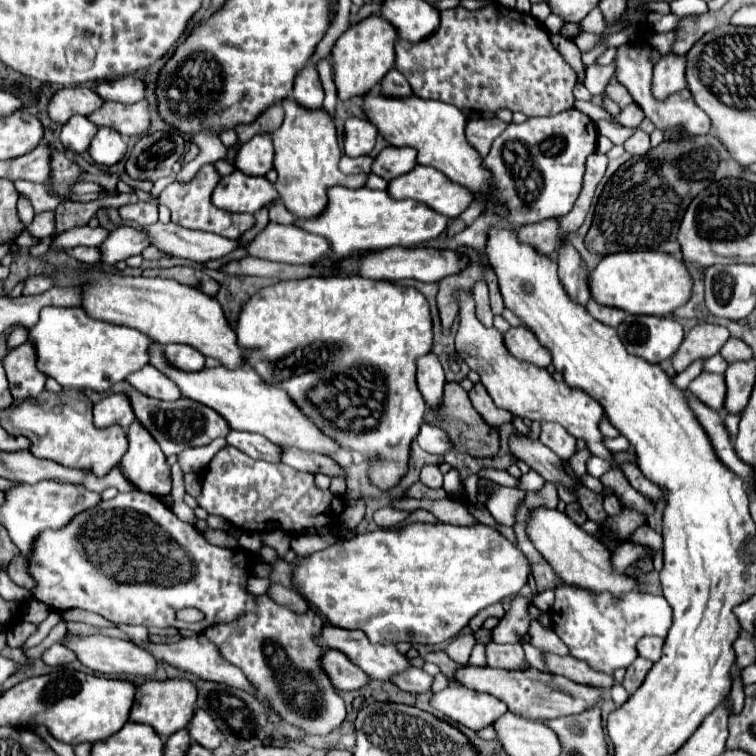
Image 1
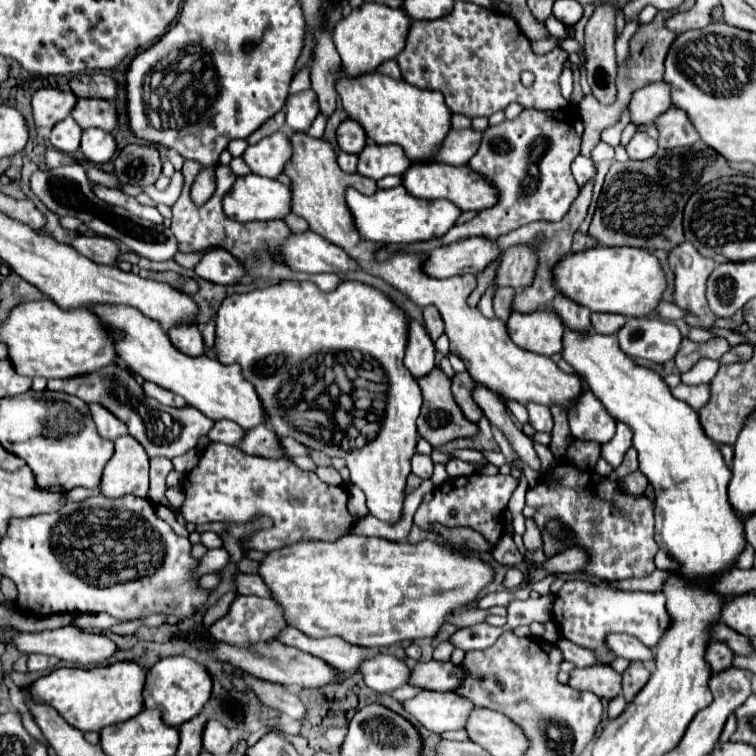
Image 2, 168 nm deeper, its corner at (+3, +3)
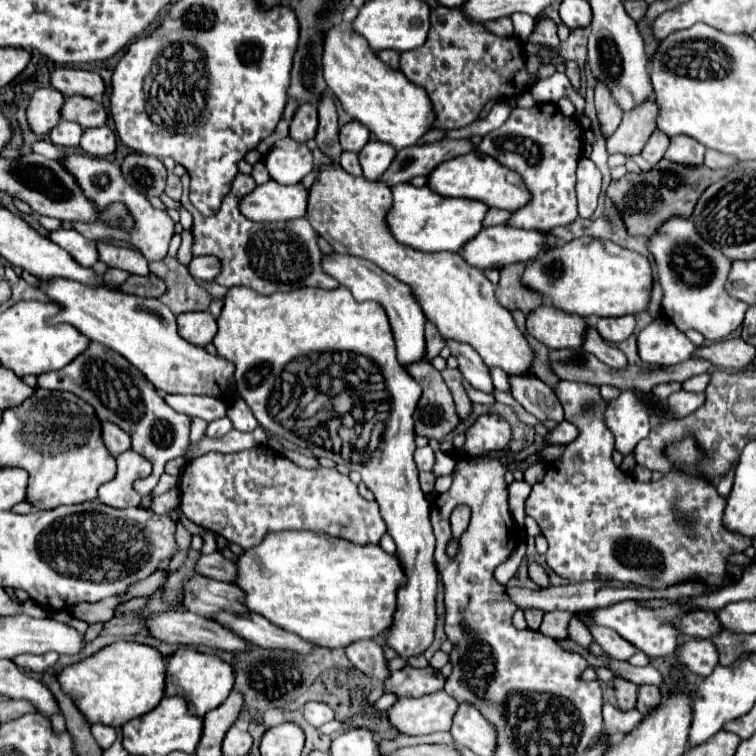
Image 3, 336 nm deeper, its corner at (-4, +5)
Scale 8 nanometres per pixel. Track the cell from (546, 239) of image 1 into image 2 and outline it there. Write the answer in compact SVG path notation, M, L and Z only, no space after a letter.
M510 246L498 264L496 284L498 286L512 286L512 288L526 288L532 284L534 278L534 250L524 246Z

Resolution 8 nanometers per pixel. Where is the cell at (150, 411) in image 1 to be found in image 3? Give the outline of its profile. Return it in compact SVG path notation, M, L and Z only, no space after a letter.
M93 342L89 350L77 356L63 370L41 374L39 388L73 392L79 398L87 400L95 408L101 420L109 420L119 428L123 428L131 436L131 448L143 454L153 464L153 472L151 472L153 482L157 482L159 476L163 474L165 462L185 456L191 444L189 442L191 418L167 406L165 400L157 394L155 386L147 378L143 378L141 372L131 362L127 362L125 358L117 356L113 350L97 342Z

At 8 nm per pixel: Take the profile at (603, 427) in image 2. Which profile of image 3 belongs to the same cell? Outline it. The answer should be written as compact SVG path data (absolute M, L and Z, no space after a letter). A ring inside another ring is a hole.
M561 380L555 388L557 398L563 404L565 420L579 428L579 436L567 444L563 456L551 466L547 464L547 474L541 482L533 484L533 490L525 502L527 516L535 518L543 536L549 542L545 554L547 564L561 578L569 582L583 580L621 580L637 582L653 588L665 588L689 578L703 578L709 584L721 586L725 576L725 558L735 552L745 552L751 544L747 536L735 534L723 526L725 498L719 496L713 484L689 478L685 474L669 472L659 482L641 484L633 476L623 474L611 460L613 436L605 426L605 406L607 402L599 394L599 386L585 386L585 382ZM585 402L593 402L593 410L585 410ZM673 506L677 506L685 516L693 520L689 528L677 524Z

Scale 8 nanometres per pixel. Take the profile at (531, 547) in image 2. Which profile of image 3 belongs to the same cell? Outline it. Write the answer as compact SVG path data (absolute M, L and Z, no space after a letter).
M530 563L528 565L528 573L531 580L539 585L541 589L548 588L551 585L548 574L538 563Z

